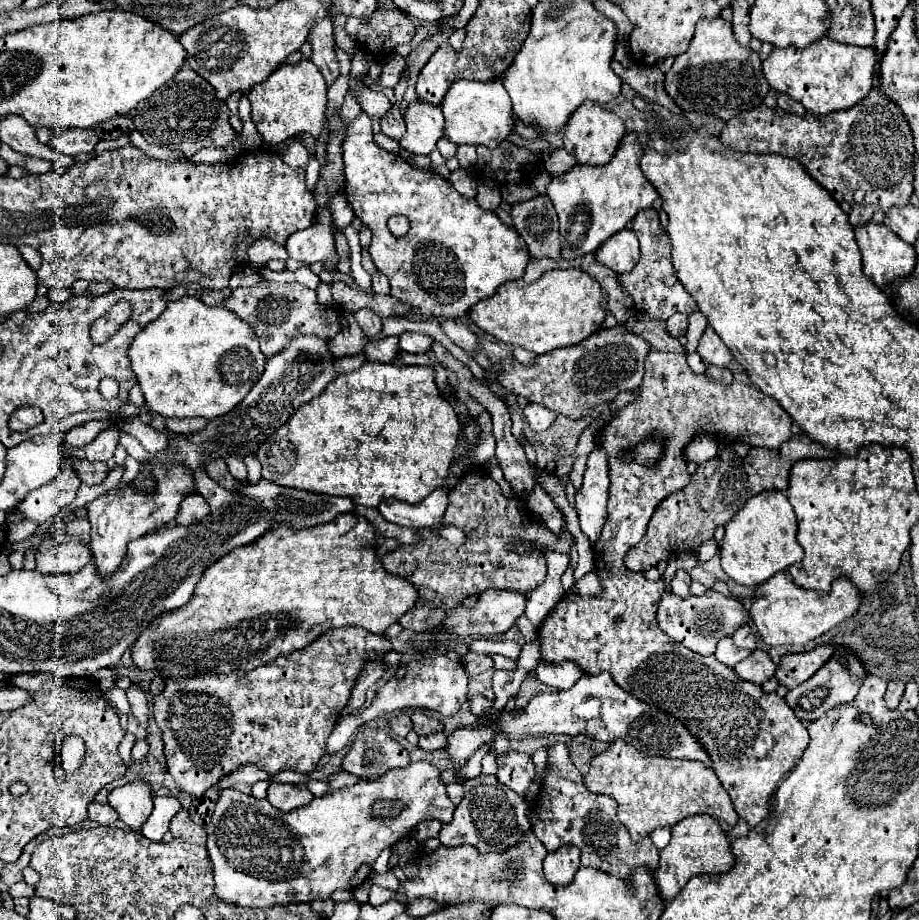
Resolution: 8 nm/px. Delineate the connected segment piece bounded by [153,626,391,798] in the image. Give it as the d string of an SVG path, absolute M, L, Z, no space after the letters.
M343 626L331 628L321 636L321 640L315 640L315 644L307 646L303 652L281 656L247 676L235 676L235 672L231 676L211 676L209 672L193 676L191 680L167 680L161 696L155 696L153 712L153 718L163 732L167 772L175 778L179 790L193 798L201 798L207 788L215 786L223 776L243 764L257 764L271 776L279 770L301 774L311 772L315 766L315 770L321 770L331 758L329 754L323 756L325 740L337 724L343 706L347 706L351 688L355 686L361 670L367 662L383 660L383 654L387 652L391 652L391 642L385 636L371 634L363 628Z

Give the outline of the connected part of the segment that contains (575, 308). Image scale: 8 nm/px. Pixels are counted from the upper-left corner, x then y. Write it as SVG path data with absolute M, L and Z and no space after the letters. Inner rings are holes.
M577 268L545 272L533 284L523 280L503 284L495 296L481 300L469 312L471 320L497 340L521 346L533 354L579 344L603 328L607 316L607 294L595 278Z

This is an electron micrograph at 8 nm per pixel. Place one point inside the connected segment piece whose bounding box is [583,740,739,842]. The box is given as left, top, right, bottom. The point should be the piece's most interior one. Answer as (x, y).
(651, 791)

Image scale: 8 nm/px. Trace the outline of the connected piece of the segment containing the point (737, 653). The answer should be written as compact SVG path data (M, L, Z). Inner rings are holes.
M725 636L725 638L723 638L723 640L719 640L719 644L717 644L717 652L715 652L715 658L717 658L721 664L725 664L725 666L733 668L737 662L745 660L749 654L751 654L751 650L743 650L743 648L737 648L737 646L733 644L731 636Z

